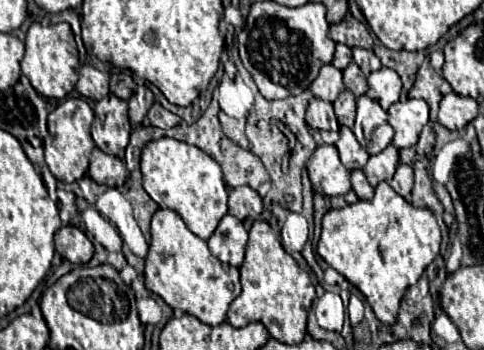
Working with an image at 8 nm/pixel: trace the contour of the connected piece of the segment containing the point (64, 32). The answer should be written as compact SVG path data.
M33 23L27 31L25 45L27 45L27 51L21 61L23 75L27 75L27 79L31 81L31 85L39 95L65 99L75 89L77 77L79 77L79 53L77 53L77 45L69 23L57 23L47 27L41 23Z

